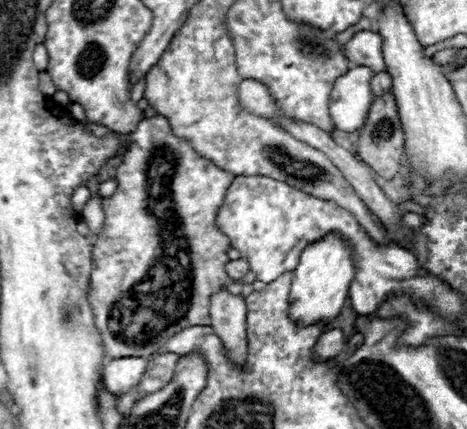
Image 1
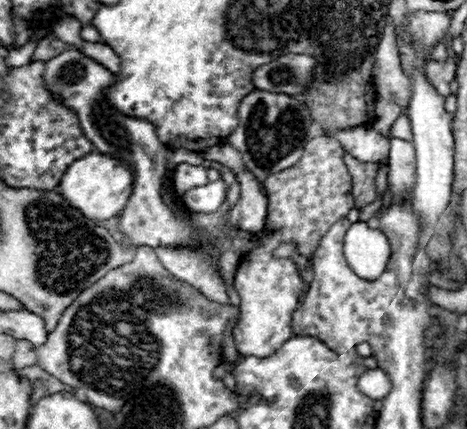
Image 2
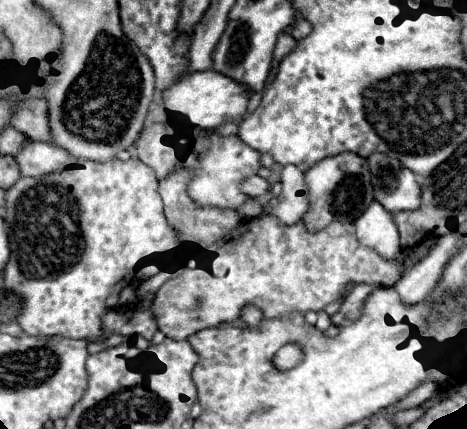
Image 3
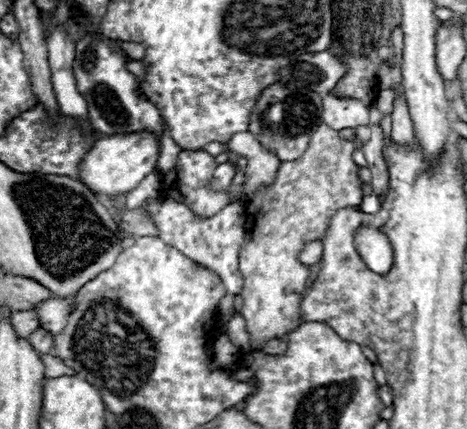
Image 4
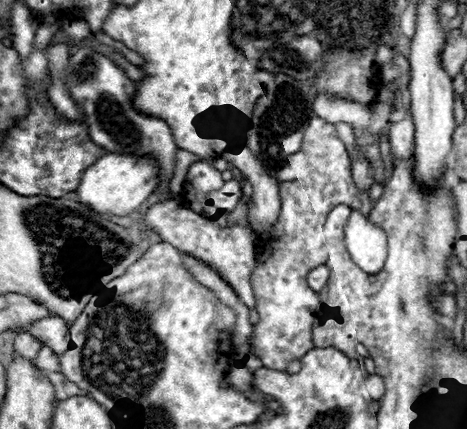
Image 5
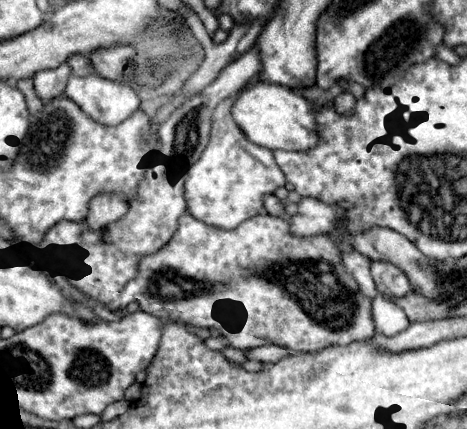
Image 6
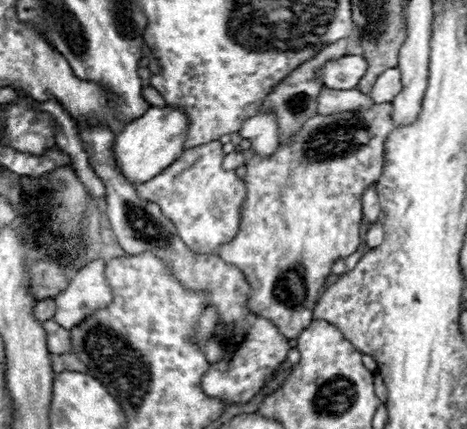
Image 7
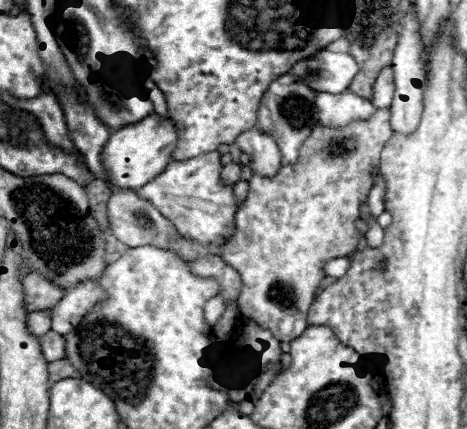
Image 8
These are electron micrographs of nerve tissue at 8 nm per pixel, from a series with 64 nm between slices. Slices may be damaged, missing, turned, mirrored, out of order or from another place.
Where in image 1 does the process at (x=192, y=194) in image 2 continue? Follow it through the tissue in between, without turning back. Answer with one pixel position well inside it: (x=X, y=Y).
(x=235, y=269)

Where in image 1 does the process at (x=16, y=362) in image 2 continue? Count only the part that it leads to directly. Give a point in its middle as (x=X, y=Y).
(x=364, y=48)

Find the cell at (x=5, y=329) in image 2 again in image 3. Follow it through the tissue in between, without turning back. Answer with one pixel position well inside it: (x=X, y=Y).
(x=35, y=159)

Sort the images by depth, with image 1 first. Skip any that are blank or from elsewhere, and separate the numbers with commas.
1, 6, 7, 8, 3, 4, 5, 2

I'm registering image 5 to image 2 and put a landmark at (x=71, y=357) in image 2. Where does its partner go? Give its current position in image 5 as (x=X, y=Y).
(x=85, y=360)

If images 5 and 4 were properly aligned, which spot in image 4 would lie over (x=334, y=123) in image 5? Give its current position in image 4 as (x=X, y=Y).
(x=339, y=128)

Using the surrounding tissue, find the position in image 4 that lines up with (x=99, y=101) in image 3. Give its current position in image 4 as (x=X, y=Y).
(x=61, y=231)

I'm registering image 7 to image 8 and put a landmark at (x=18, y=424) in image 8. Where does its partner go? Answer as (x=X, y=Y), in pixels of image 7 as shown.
(x=23, y=415)

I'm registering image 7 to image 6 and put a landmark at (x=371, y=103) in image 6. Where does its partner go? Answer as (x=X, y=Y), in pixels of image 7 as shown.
(x=166, y=45)

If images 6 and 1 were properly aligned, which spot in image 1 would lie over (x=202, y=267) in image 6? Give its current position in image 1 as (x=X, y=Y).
(x=181, y=194)

